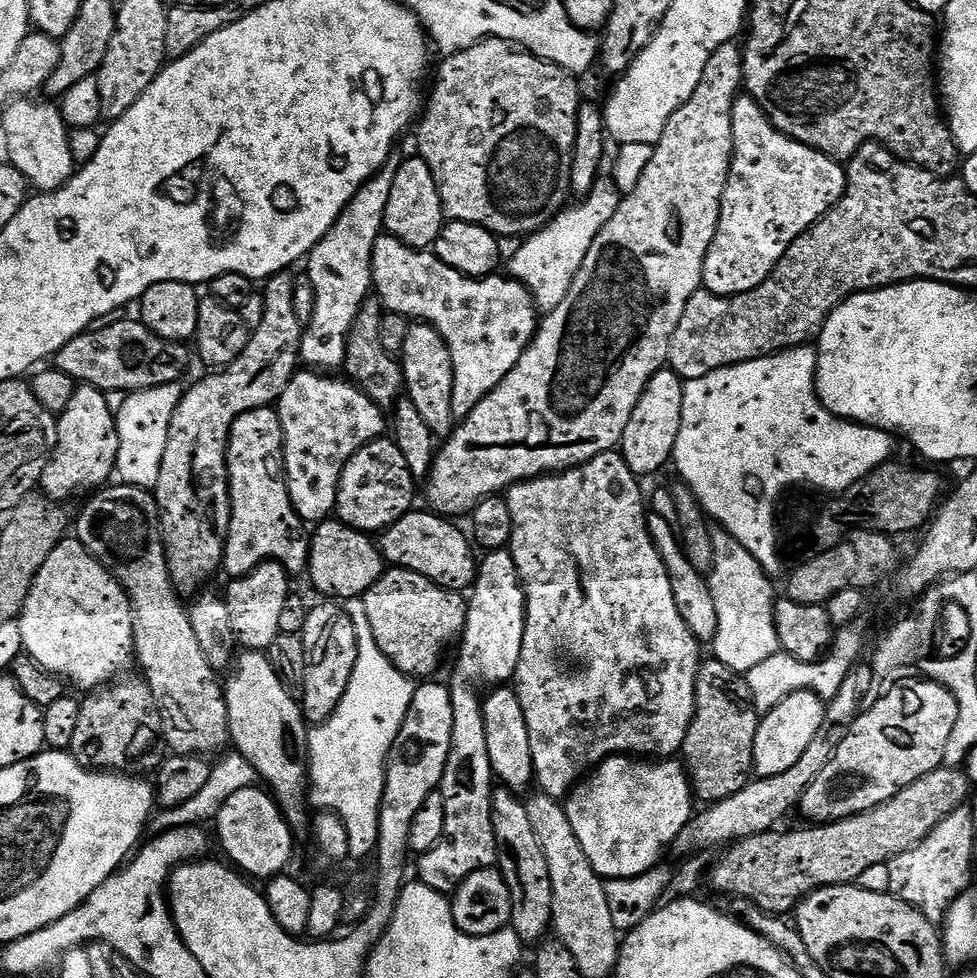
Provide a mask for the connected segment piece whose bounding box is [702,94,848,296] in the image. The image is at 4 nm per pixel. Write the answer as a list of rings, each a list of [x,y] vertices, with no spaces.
[[[747,94],[737,96],[734,106],[732,107],[732,171],[728,173],[728,185],[724,191],[724,197],[722,198],[720,217],[718,218],[718,230],[714,234],[714,242],[710,242],[710,250],[706,254],[704,278],[702,281],[703,287],[707,289],[707,291],[714,293],[715,296],[737,296],[743,292],[754,290],[772,273],[774,266],[778,266],[778,262],[784,257],[789,246],[791,246],[807,228],[813,228],[813,226],[844,197],[844,191],[847,189],[848,173],[845,165],[841,163],[841,161],[831,160],[826,154],[822,154],[802,142],[790,139],[786,134],[779,132],[779,130],[769,122],[766,118],[766,114],[753,102],[751,96]]]

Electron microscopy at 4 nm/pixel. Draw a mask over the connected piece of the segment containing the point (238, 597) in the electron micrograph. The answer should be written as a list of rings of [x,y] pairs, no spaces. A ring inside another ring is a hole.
[[[268,561],[256,567],[248,576],[237,576],[231,581],[226,599],[230,606],[230,622],[234,625],[237,641],[248,650],[267,650],[280,636],[278,617],[282,615],[282,605],[290,594],[288,588],[290,574],[280,563]]]

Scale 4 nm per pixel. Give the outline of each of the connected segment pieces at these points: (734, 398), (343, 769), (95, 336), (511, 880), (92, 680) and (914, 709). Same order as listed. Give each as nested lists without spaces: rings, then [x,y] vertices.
[[[812,346],[789,348],[774,356],[719,368],[684,385],[682,426],[671,459],[680,475],[677,477],[696,495],[705,513],[738,538],[769,574],[776,574],[780,568],[780,556],[776,553],[776,499],[787,488],[809,484],[812,490],[839,494],[881,464],[889,463],[891,457],[888,455],[893,437],[889,433],[854,424],[824,409],[816,397],[816,353]]]
[[[363,599],[347,601],[346,607],[354,622],[354,634],[358,634],[358,658],[338,710],[325,724],[317,724],[309,731],[308,779],[311,807],[313,804],[313,809],[334,812],[342,818],[350,838],[350,853],[355,857],[368,851],[369,855],[377,844],[388,755],[402,730],[414,684],[382,654],[374,630],[370,630]]]
[[[136,318],[115,320],[108,322],[113,324],[93,327],[66,342],[66,346],[56,352],[55,368],[62,370],[62,374],[70,374],[70,378],[80,384],[89,384],[105,394],[129,394],[179,381],[188,363],[194,360],[187,343],[167,341]]]
[[[497,787],[492,793],[492,821],[494,822],[494,838],[496,839],[496,864],[500,877],[506,882],[512,899],[511,928],[525,944],[535,945],[549,935],[552,923],[552,903],[554,890],[550,886],[550,866],[546,866],[546,854],[542,854],[542,846],[538,846],[538,834],[534,834],[534,825],[530,823],[530,814],[526,814],[526,803],[511,788]]]
[[[76,538],[61,540],[50,558],[46,558],[42,570],[32,583],[24,610],[18,619],[22,626],[25,653],[69,685],[77,684],[83,690],[95,690],[123,677],[131,669],[128,667],[133,667],[136,642],[132,600],[124,593],[124,587],[116,581],[111,571],[93,557]]]
[[[919,679],[904,680],[888,688],[875,704],[861,711],[854,726],[850,726],[850,734],[842,738],[838,754],[806,786],[798,805],[798,812],[808,819],[805,821],[819,826],[856,816],[894,798],[910,782],[918,782],[918,778],[944,764],[946,742],[958,721],[958,702],[938,681]]]

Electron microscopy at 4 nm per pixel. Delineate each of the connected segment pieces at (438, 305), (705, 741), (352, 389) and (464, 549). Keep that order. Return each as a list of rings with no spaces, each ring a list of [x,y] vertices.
[[[387,234],[380,235],[374,242],[372,283],[387,311],[431,324],[445,340],[453,358],[453,414],[456,418],[468,416],[470,410],[474,410],[474,406],[478,406],[478,402],[486,398],[486,394],[496,389],[498,382],[502,382],[502,378],[506,378],[506,374],[514,370],[518,358],[522,358],[536,336],[538,309],[525,284],[511,278],[503,280],[500,274],[479,278],[463,276],[461,272],[439,260],[435,251],[411,248]]]
[[[715,658],[705,659],[700,665],[700,676],[696,680],[696,713],[690,722],[690,730],[684,739],[684,747],[682,749],[682,763],[690,777],[690,783],[695,799],[697,801],[704,800],[705,805],[717,804],[719,800],[730,798],[734,794],[738,794],[738,790],[742,790],[748,785],[749,780],[754,776],[754,738],[758,734],[758,726],[760,725],[762,716],[756,712],[755,703],[752,701],[752,692],[748,685],[747,679],[741,673],[730,670],[723,662]]]
[[[300,370],[293,376],[292,381],[286,386],[286,390],[280,395],[278,401],[278,411],[280,413],[280,421],[282,422],[282,434],[284,435],[284,478],[288,481],[288,493],[292,499],[294,510],[300,515],[301,520],[305,522],[323,522],[333,515],[336,506],[336,495],[338,494],[338,485],[342,478],[342,470],[346,466],[346,462],[358,450],[365,448],[370,442],[381,439],[386,432],[386,416],[370,397],[363,392],[361,388],[349,382],[347,379],[335,380],[335,375],[325,374],[320,370]]]
[[[413,510],[408,512],[401,520],[398,522],[394,522],[390,525],[389,528],[385,528],[382,535],[378,540],[378,547],[381,552],[384,554],[385,561],[389,565],[395,566],[397,568],[405,568],[406,570],[410,570],[411,572],[417,572],[418,574],[422,574],[426,578],[430,578],[430,582],[434,582],[438,586],[442,586],[443,588],[450,588],[453,590],[468,590],[471,589],[472,585],[476,583],[476,573],[478,571],[478,560],[477,557],[472,557],[472,548],[473,545],[470,543],[469,537],[466,535],[464,537],[464,532],[460,528],[455,528],[453,521],[451,519],[445,518],[431,510],[423,510],[424,512],[419,512],[419,510]]]

